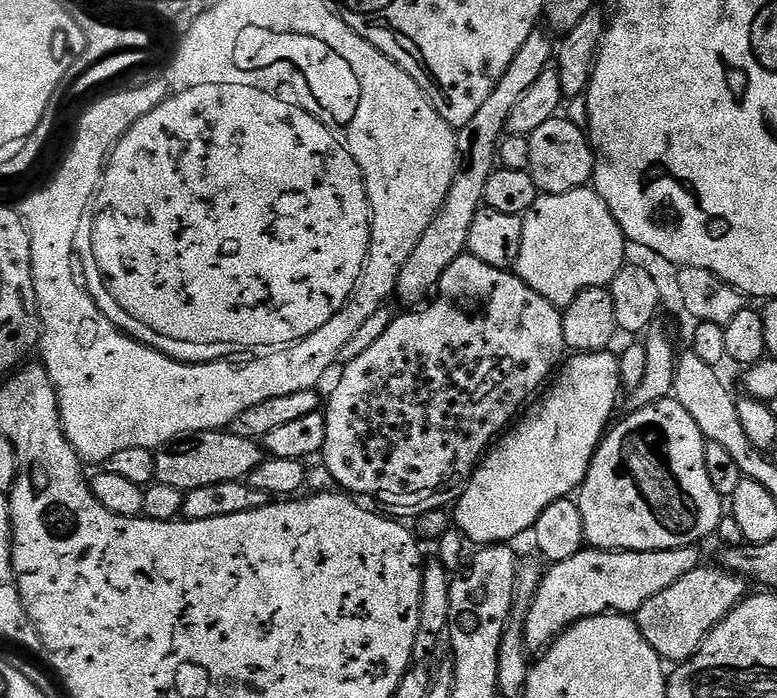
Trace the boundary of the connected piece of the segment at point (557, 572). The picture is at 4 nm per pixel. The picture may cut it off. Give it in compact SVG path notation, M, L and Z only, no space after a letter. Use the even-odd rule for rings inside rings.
M694 544L649 552L604 552L600 548L588 548L574 554L574 558L566 558L566 562L551 565L549 572L539 577L528 607L524 620L525 645L529 649L547 649L569 626L591 616L635 614L654 594L670 590L674 582L701 567L700 550Z

